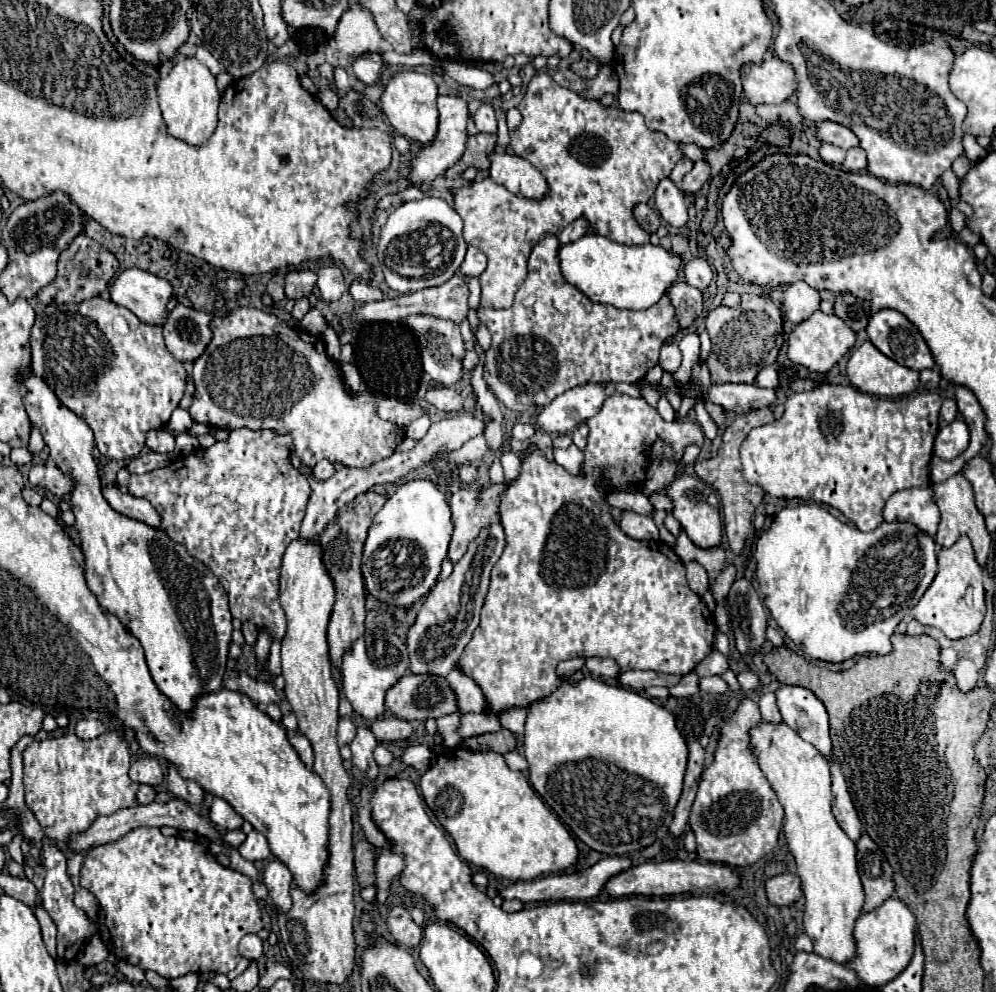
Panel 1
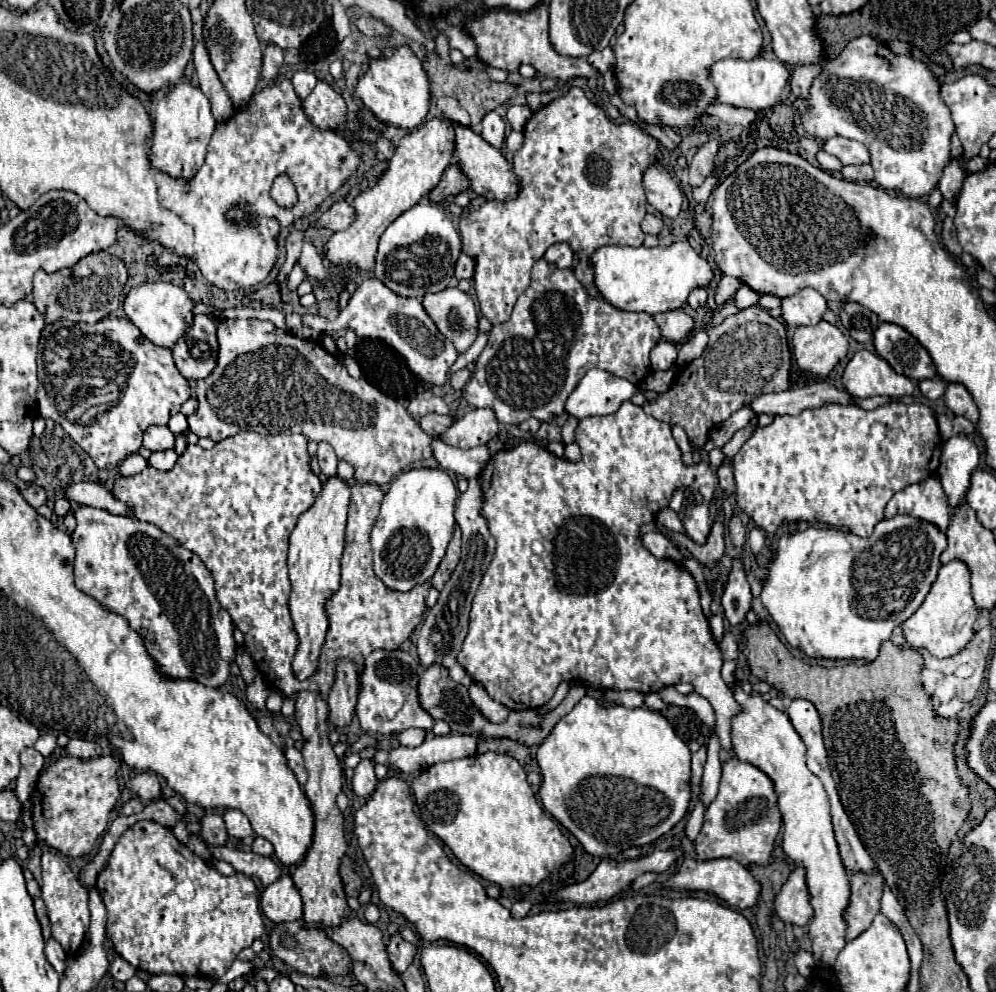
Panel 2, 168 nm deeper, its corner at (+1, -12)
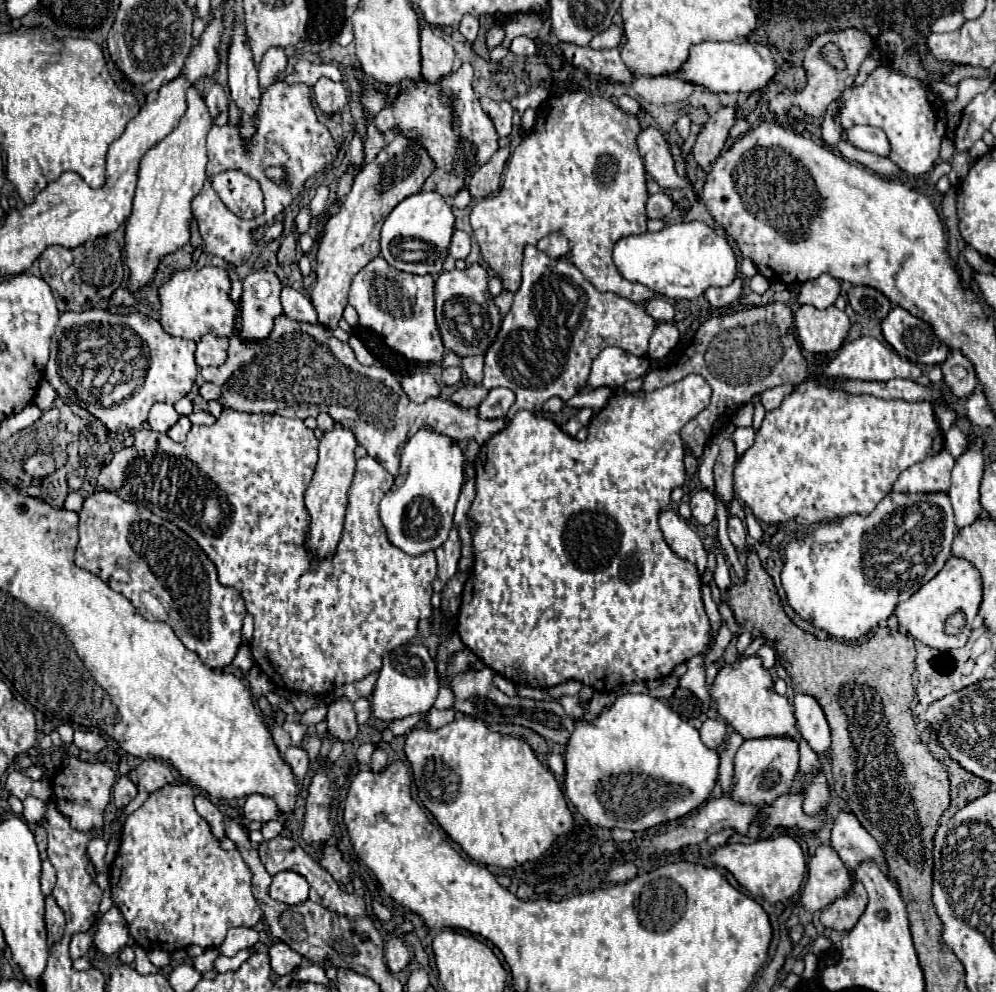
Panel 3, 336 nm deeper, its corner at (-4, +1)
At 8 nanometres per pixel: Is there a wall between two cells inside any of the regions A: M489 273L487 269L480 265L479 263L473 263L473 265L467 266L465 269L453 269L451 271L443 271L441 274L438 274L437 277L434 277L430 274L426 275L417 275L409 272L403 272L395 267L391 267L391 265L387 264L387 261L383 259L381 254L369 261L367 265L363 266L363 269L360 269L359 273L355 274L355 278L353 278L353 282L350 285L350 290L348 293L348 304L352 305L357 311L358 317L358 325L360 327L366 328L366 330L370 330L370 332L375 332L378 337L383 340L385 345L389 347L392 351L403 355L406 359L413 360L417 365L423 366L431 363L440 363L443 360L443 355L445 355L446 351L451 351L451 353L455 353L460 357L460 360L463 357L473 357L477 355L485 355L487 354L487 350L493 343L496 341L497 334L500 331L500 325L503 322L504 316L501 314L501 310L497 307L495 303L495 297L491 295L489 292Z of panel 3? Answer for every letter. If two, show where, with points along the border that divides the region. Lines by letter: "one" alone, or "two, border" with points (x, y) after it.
A: two, border (435, 277), (433, 287), (434, 318), (436, 329), (446, 350)

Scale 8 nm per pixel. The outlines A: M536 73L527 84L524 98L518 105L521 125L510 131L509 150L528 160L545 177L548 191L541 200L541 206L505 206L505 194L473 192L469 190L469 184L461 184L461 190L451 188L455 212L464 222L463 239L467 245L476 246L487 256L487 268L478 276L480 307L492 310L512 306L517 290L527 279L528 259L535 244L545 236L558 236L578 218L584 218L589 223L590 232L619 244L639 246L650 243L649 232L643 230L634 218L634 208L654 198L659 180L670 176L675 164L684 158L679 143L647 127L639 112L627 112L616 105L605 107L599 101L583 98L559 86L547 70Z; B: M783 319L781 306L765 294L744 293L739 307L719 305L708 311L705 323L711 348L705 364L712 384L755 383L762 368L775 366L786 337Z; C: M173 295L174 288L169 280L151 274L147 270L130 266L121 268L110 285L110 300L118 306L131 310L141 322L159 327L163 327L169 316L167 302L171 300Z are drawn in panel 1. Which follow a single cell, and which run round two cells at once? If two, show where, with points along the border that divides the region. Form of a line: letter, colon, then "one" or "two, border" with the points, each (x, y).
A: one
B: one
C: one

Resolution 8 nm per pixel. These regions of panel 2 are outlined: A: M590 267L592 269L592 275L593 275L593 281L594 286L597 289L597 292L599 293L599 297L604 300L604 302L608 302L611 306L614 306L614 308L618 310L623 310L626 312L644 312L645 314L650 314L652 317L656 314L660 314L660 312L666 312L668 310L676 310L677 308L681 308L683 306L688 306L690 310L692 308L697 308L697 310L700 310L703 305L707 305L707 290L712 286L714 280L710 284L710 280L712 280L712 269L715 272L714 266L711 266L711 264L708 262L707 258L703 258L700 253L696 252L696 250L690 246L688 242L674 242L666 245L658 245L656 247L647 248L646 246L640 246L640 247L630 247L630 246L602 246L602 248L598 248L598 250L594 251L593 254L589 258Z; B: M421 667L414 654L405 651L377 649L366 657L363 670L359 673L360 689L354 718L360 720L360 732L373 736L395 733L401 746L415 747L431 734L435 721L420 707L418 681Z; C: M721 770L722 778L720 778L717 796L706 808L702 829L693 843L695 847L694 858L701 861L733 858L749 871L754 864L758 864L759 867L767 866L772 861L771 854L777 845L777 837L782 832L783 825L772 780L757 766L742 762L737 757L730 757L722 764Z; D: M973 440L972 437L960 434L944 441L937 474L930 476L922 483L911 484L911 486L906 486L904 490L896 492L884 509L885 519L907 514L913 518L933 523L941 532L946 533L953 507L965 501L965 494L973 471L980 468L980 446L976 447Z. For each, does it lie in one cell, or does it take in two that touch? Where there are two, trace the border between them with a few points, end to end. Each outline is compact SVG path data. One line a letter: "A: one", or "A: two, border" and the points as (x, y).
A: two, border (707, 288), (702, 285), (696, 286), (687, 296), (686, 305)
B: two, border (396, 734), (410, 727), (420, 727), (427, 734)
C: one
D: two, border (937, 473), (941, 488), (952, 507)

